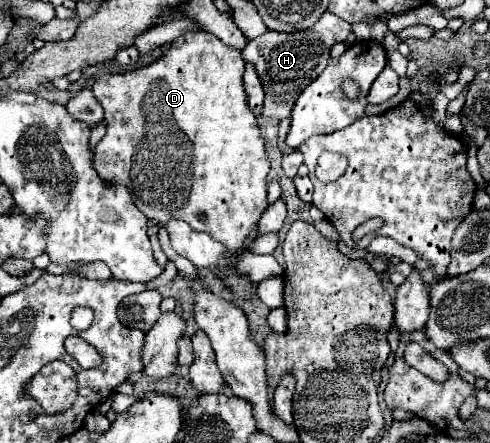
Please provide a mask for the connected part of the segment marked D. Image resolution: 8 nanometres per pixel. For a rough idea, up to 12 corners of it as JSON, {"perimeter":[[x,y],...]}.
{"perimeter":[[186,33],[94,83],[94,167],[226,247],[238,297],[270,161],[244,59]]}

